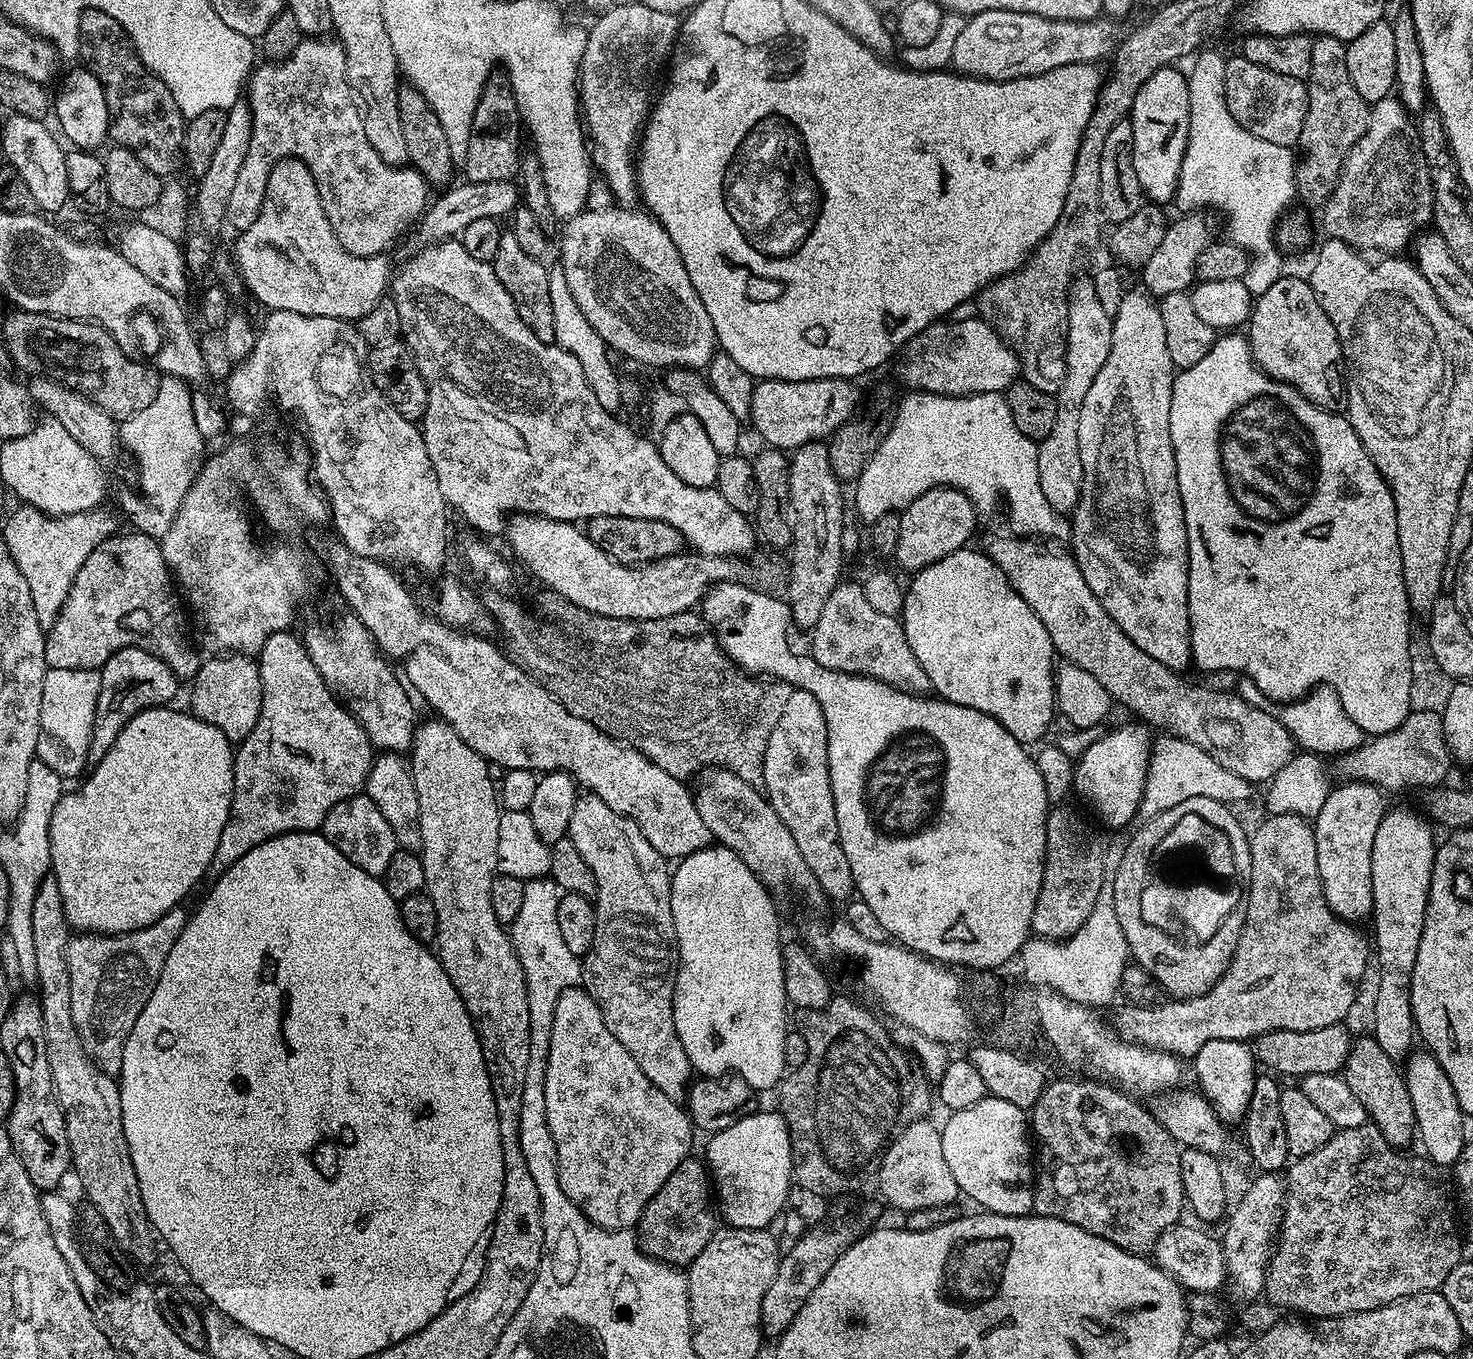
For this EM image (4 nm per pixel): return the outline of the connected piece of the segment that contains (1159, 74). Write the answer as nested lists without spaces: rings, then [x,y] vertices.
[[[1165,66],[1159,68],[1152,77],[1143,84],[1138,90],[1138,94],[1132,103],[1132,110],[1130,119],[1132,121],[1132,129],[1134,130],[1134,169],[1137,170],[1138,182],[1141,183],[1141,190],[1143,195],[1147,197],[1153,204],[1161,206],[1167,205],[1167,200],[1171,201],[1176,194],[1176,187],[1180,178],[1180,171],[1182,170],[1182,158],[1186,154],[1186,146],[1188,145],[1188,135],[1190,134],[1190,106],[1188,105],[1188,77],[1183,71],[1179,72],[1179,67]]]

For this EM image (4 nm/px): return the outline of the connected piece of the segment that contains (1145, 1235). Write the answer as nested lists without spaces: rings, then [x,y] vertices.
[[[1056,1080],[1045,1083],[1042,1094],[1036,1105],[1030,1109],[1030,1132],[1038,1145],[1038,1163],[1034,1168],[1034,1191],[1032,1193],[1032,1206],[1037,1216],[1062,1218],[1098,1238],[1106,1238],[1106,1242],[1114,1242],[1127,1252],[1148,1254],[1155,1249],[1156,1240],[1167,1228],[1172,1227],[1181,1219],[1180,1211],[1185,1211],[1184,1187],[1182,1186],[1182,1170],[1180,1169],[1180,1153],[1182,1148],[1176,1140],[1159,1124],[1153,1113],[1139,1104],[1139,1099],[1125,1094],[1119,1087],[1108,1082],[1096,1080]]]

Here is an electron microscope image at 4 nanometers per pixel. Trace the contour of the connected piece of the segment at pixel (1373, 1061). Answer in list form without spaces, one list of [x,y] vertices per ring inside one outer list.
[[[1372,1034],[1357,1035],[1350,1046],[1342,1075],[1346,1086],[1358,1097],[1358,1102],[1366,1106],[1371,1124],[1390,1142],[1392,1147],[1407,1149],[1416,1136],[1414,1102],[1410,1102],[1410,1090],[1406,1090],[1404,1073],[1401,1065],[1382,1050]]]

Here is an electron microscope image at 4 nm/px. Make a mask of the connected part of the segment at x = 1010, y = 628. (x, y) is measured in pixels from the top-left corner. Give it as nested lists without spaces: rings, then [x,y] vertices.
[[[965,546],[959,548],[954,554],[946,554],[946,558],[926,566],[909,580],[912,581],[907,581],[904,608],[900,611],[898,619],[904,625],[906,642],[910,642],[910,650],[914,650],[914,658],[918,658],[922,670],[926,670],[926,678],[930,678],[932,692],[941,700],[949,700],[958,706],[970,706],[974,710],[982,710],[982,714],[1006,726],[1006,730],[1010,730],[1010,734],[1014,734],[1014,738],[1025,746],[1032,746],[1035,740],[1042,739],[1052,724],[1052,715],[1055,717],[1058,712],[1054,661],[1052,662],[1054,649],[1050,642],[1050,634],[1046,634],[1046,626],[1042,626],[1042,618],[1038,618],[1038,614],[1034,614],[1034,610],[1030,610],[1028,603],[1016,593],[1006,574],[1002,574],[1002,570],[998,570],[995,562],[983,551],[975,552],[972,546]]]

